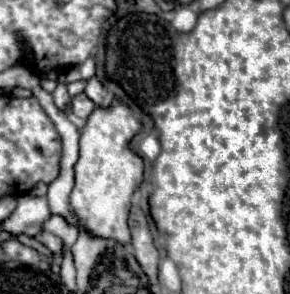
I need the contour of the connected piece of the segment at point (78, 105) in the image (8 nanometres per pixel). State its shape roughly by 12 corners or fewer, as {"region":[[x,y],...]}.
{"region":[[79,93],[73,97],[73,113],[87,119],[95,103]]}

